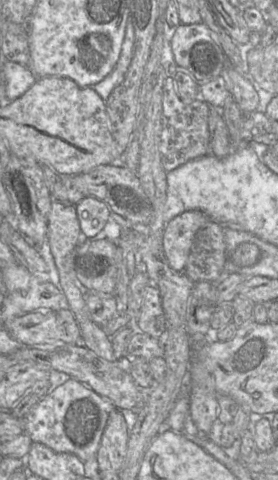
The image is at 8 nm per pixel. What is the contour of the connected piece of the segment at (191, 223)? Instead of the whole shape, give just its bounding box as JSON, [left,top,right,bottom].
[162,210,212,273]

